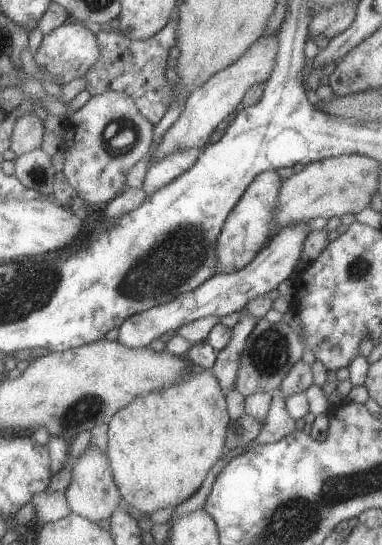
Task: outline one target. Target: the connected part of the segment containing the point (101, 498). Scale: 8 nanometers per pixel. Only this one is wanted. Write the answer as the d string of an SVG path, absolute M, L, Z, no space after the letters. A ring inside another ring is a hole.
M88 444L69 469L70 482L63 492L70 513L83 516L92 522L108 520L111 512L122 504L122 499L113 483L107 452Z

